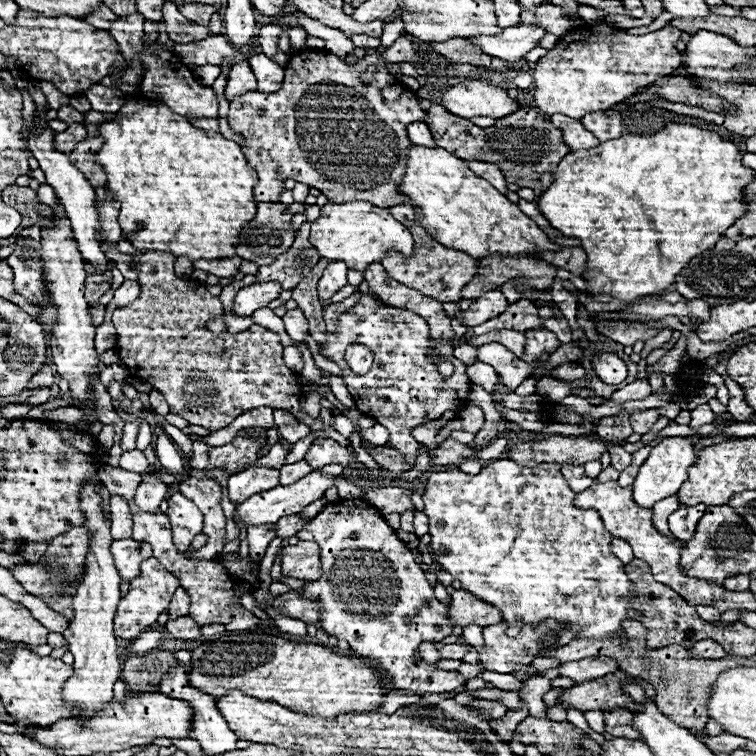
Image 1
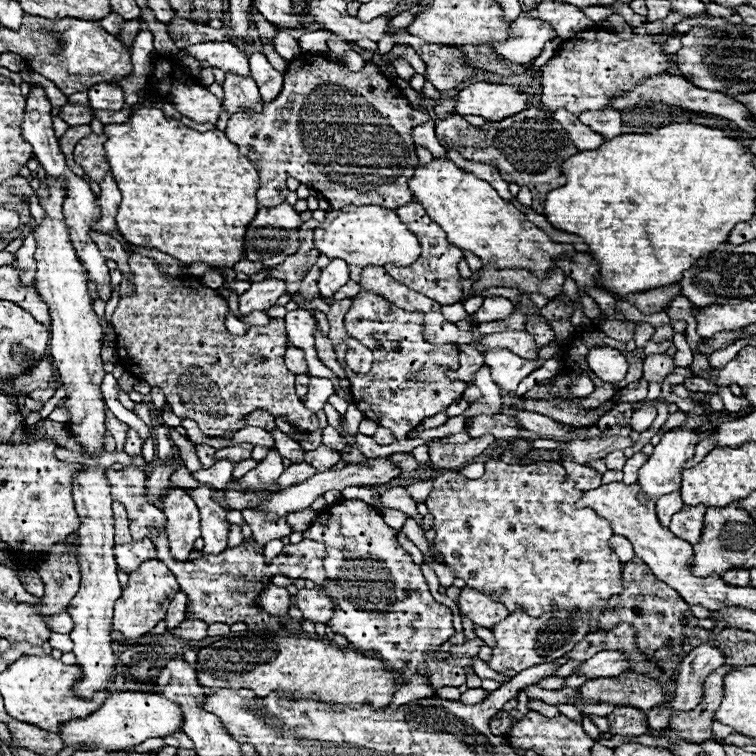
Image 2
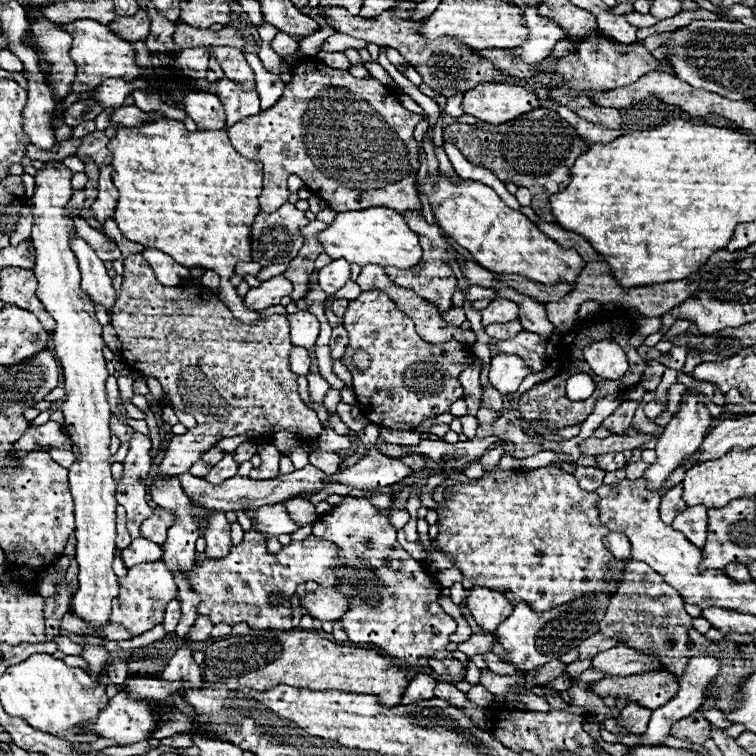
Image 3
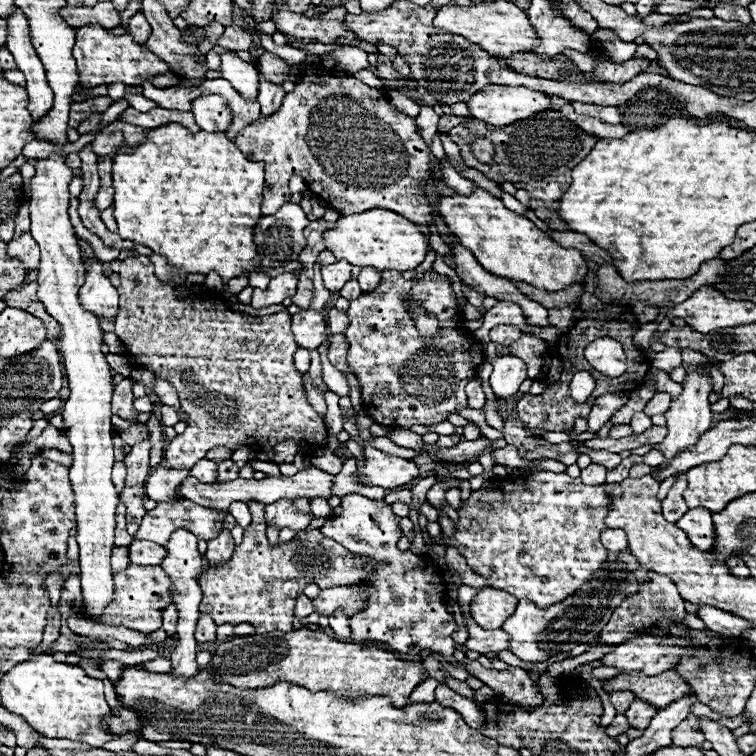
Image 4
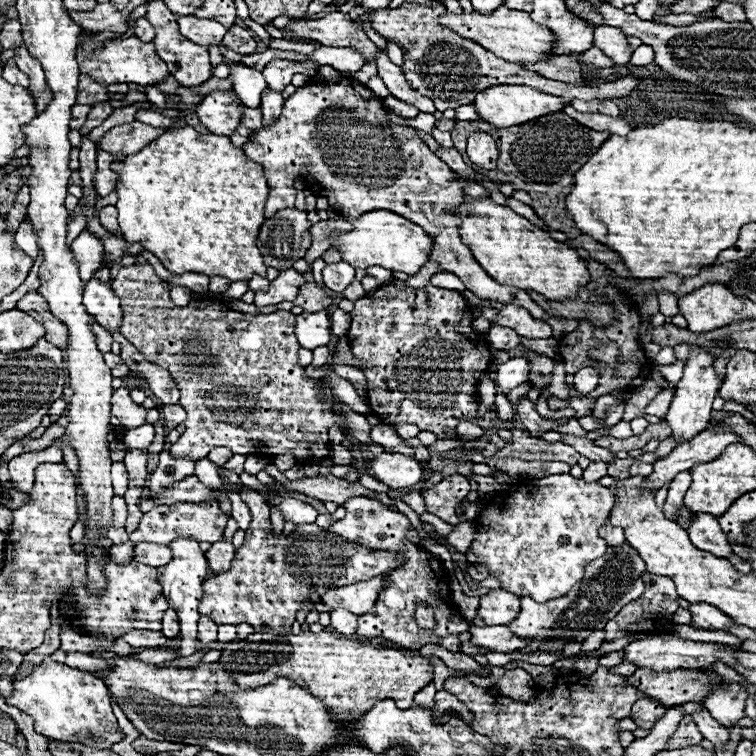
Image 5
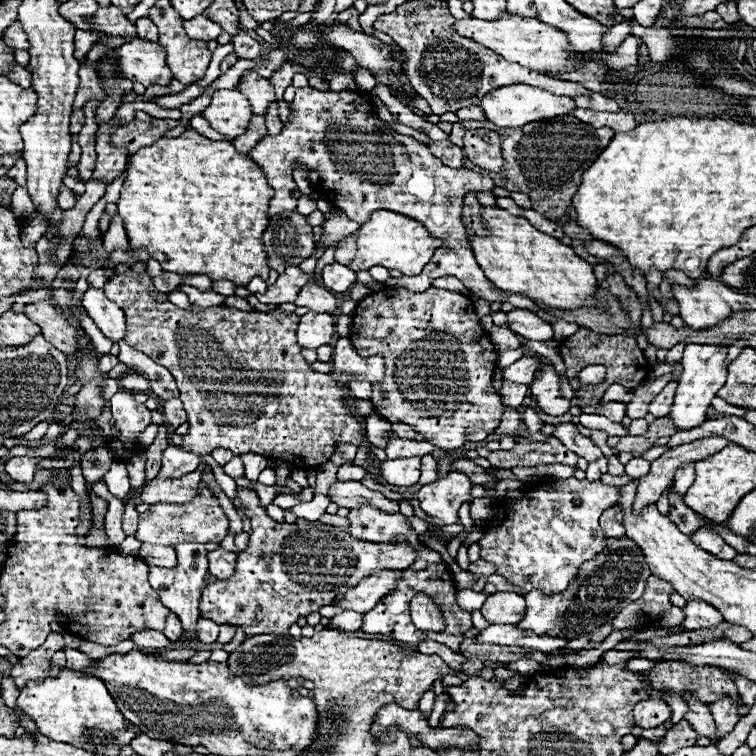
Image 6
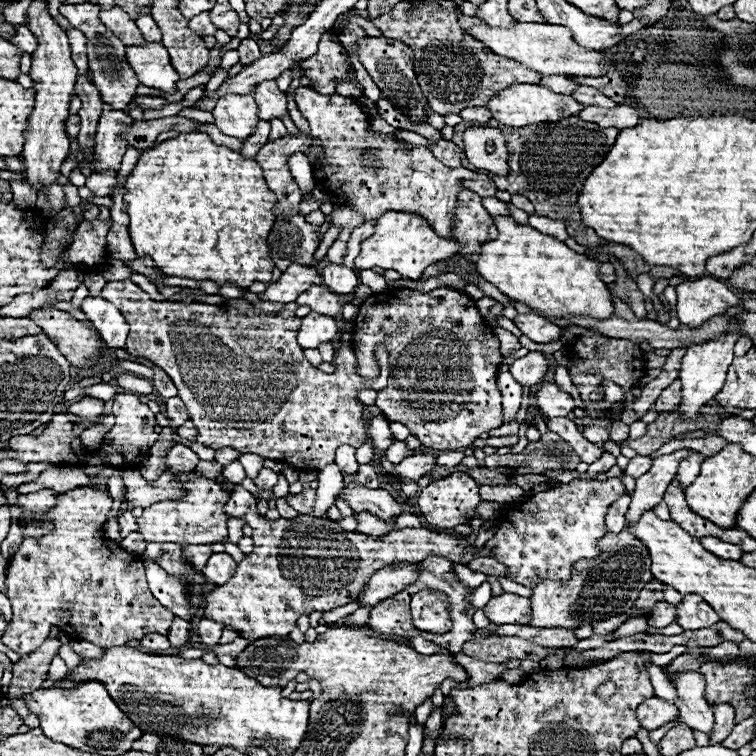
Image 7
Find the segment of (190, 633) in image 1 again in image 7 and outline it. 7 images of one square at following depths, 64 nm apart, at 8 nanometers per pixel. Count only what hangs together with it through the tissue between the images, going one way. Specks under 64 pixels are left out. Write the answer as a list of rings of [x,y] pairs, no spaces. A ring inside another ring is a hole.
[[[204,618],[198,622],[198,636],[206,646],[216,646],[220,642],[220,634],[222,634],[222,624]]]

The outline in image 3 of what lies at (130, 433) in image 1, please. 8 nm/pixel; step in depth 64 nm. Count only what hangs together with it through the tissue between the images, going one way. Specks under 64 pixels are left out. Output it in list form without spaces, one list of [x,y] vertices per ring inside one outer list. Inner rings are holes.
[[[134,432],[130,440],[130,450],[124,458],[124,476],[116,486],[116,500],[126,508],[128,532],[132,538],[140,536],[140,524],[152,516],[152,508],[146,504],[148,478],[150,473],[149,451],[151,439],[146,434]]]

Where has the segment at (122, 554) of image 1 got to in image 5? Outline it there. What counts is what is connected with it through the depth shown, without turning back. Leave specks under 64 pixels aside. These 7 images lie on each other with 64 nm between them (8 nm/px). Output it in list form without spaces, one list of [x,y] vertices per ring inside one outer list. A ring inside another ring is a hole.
[[[140,542],[134,548],[134,560],[158,568],[158,566],[164,566],[164,564],[168,564],[172,560],[172,550],[168,546]]]

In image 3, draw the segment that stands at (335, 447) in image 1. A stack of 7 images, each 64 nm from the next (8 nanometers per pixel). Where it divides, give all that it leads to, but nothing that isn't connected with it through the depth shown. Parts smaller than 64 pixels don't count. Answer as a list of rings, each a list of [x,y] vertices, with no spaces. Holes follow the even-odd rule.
[[[316,448],[310,454],[310,464],[316,466],[316,468],[320,468],[322,472],[328,472],[328,474],[336,474],[340,462],[342,462],[342,458],[336,452],[324,452],[324,450]]]

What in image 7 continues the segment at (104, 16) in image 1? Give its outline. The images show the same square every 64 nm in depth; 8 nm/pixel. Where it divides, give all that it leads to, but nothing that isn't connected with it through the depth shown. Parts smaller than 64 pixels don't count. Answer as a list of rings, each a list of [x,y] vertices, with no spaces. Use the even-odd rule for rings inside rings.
[[[142,16],[136,20],[142,36],[148,40],[148,42],[160,42],[162,40],[162,34],[160,34],[160,28],[158,24],[152,20],[152,16]]]

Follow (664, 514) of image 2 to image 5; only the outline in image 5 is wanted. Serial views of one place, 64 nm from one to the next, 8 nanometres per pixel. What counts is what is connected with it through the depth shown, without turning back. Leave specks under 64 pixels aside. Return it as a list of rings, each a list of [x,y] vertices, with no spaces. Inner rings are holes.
[[[684,470],[680,474],[676,474],[676,478],[670,482],[670,490],[668,490],[668,500],[664,504],[664,514],[670,516],[670,520],[676,520],[676,508],[682,508],[684,502],[684,492],[688,490],[692,482],[692,474],[690,470]]]

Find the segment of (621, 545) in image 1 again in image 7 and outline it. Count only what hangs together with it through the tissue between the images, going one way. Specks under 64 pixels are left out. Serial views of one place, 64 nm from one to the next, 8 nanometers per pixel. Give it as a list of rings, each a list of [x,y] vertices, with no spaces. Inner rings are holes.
[[[624,494],[624,496],[620,496],[620,498],[608,508],[608,514],[606,514],[606,528],[608,528],[608,532],[622,532],[622,528],[626,526],[624,514],[626,514],[626,510],[628,510],[628,504],[630,504],[630,496]]]

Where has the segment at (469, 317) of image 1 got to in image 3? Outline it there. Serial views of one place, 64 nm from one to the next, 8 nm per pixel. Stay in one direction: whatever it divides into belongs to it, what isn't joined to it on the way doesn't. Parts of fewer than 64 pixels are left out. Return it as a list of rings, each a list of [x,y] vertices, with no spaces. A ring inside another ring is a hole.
[[[496,298],[488,308],[482,310],[482,328],[490,324],[504,324],[514,320],[518,320],[518,306],[504,298]]]

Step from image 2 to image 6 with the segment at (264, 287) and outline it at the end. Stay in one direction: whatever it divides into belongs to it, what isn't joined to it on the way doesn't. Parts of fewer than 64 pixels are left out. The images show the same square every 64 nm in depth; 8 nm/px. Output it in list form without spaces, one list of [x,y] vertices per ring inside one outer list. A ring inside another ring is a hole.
[[[288,266],[278,280],[268,286],[268,290],[264,294],[256,294],[256,298],[262,304],[284,304],[284,302],[294,302],[298,292],[308,284],[314,282],[316,276],[302,272],[298,266]]]

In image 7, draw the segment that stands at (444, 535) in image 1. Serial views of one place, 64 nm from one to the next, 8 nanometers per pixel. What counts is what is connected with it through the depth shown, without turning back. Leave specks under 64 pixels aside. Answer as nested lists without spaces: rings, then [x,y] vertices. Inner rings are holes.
[[[622,476],[608,478],[604,482],[590,482],[590,480],[576,480],[570,484],[560,484],[554,490],[540,492],[532,496],[532,500],[520,502],[516,510],[510,514],[504,514],[502,518],[502,532],[496,532],[494,538],[486,542],[488,548],[494,550],[494,558],[508,566],[510,578],[518,584],[524,584],[528,588],[534,588],[540,580],[568,580],[572,564],[580,558],[592,558],[598,556],[598,540],[604,536],[604,516],[612,502],[616,502],[622,494],[626,494],[626,488],[622,484]]]

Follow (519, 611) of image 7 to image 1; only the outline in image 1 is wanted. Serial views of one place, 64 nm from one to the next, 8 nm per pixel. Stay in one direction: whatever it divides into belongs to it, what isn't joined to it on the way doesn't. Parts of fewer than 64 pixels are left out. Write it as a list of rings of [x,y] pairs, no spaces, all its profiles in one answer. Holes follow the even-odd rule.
[[[454,590],[450,604],[450,620],[460,626],[478,624],[484,628],[502,622],[502,612],[466,590]]]

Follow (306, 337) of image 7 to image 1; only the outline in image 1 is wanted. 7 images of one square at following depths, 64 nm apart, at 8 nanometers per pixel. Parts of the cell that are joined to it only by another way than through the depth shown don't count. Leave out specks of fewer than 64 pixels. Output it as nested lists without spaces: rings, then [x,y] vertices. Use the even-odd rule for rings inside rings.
[[[300,308],[296,310],[288,310],[284,314],[284,326],[286,326],[286,332],[290,334],[290,338],[294,342],[306,342],[306,334],[308,334],[308,320],[304,316],[304,312]]]

